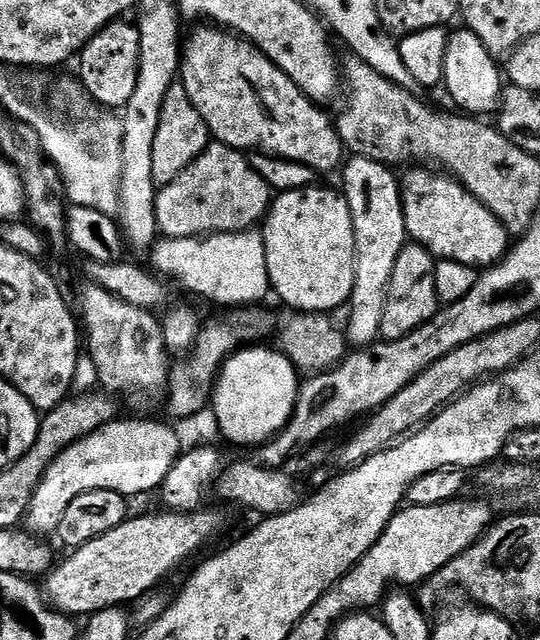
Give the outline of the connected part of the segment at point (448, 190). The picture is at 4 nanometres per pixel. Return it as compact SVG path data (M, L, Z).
M411 168L406 171L407 175L402 175L401 189L403 191L403 211L405 212L405 224L407 225L407 237L412 243L418 244L426 248L436 260L457 260L457 264L469 264L476 268L486 268L495 265L496 262L502 260L504 254L509 249L509 235L507 229L503 227L497 220L497 216L493 216L493 212L489 212L489 208L485 208L485 204L481 204L481 200L477 200L466 188L454 178L450 176L442 176L438 178L436 171L431 168Z

